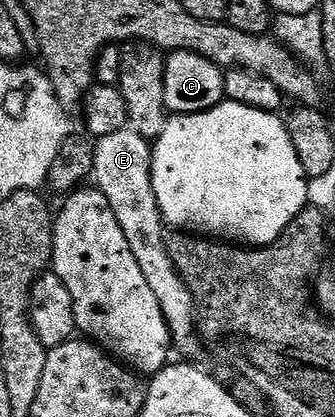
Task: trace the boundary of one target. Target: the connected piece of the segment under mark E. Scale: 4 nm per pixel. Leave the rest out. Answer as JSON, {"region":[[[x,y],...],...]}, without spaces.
{"region":[[[128,127],[121,131],[113,131],[113,135],[105,135],[94,142],[95,172],[94,184],[109,199],[109,207],[113,207],[113,215],[117,215],[117,223],[121,223],[121,231],[125,231],[125,239],[129,243],[129,251],[133,251],[133,259],[137,259],[137,267],[141,267],[141,275],[145,275],[153,295],[157,295],[157,303],[161,303],[161,311],[167,320],[171,339],[176,350],[184,353],[184,358],[191,359],[201,346],[197,336],[197,310],[195,297],[191,289],[183,281],[177,271],[173,259],[167,250],[165,222],[157,195],[153,191],[151,178],[151,158],[153,145],[134,129]]]}

